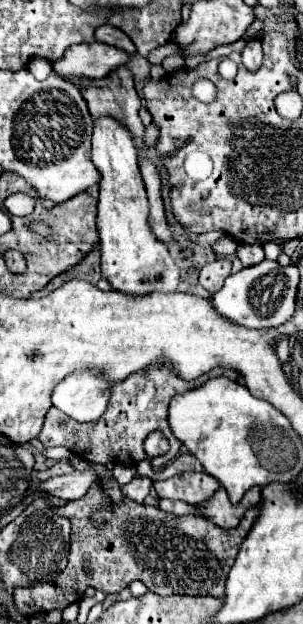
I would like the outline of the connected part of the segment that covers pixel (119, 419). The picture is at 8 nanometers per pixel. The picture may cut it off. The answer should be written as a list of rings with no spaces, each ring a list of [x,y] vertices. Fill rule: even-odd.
[[[142,370],[140,374],[130,374],[124,382],[116,382],[110,392],[110,402],[104,412],[104,416],[94,424],[80,424],[76,420],[68,420],[64,428],[60,428],[54,418],[46,418],[42,432],[38,434],[40,442],[46,446],[66,446],[76,456],[88,460],[88,462],[100,462],[100,464],[136,464],[146,458],[144,452],[144,440],[150,432],[160,430],[168,442],[170,450],[162,456],[152,458],[154,468],[162,468],[170,460],[174,460],[182,448],[182,442],[172,434],[168,426],[168,406],[170,400],[178,394],[184,394],[188,390],[194,390],[196,386],[204,384],[206,380],[214,376],[226,376],[226,378],[238,378],[234,370],[212,370],[210,374],[200,376],[196,382],[184,382],[182,378],[176,378],[172,370]]]

